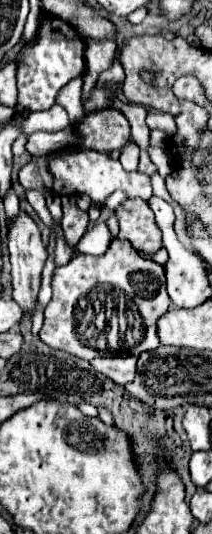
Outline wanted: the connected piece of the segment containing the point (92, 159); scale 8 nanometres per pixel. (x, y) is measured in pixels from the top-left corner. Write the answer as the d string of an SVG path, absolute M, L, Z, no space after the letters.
M68 149L68 153L56 151L54 157L48 163L48 169L52 173L52 193L54 195L78 195L78 193L86 193L92 202L102 205L106 201L108 195L112 195L114 191L126 191L130 197L142 197L144 201L148 201L152 197L152 185L150 185L150 177L138 171L126 171L120 161L112 159L110 153L100 153L94 149L78 149L74 151Z

